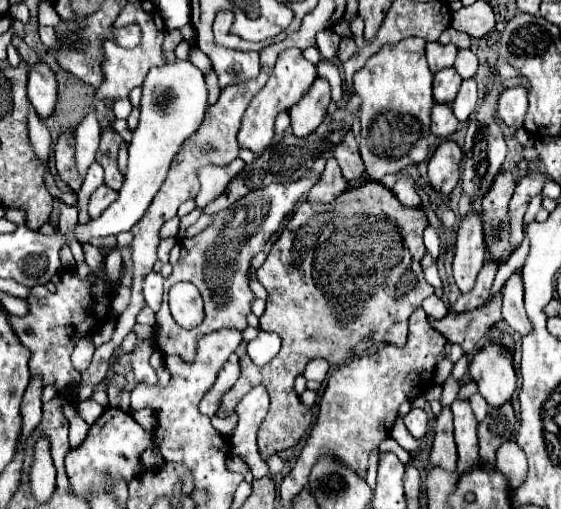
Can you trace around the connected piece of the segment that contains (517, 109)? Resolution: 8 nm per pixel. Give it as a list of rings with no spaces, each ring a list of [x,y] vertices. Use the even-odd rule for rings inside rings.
[[[510,87],[500,93],[498,97],[498,117],[508,127],[522,127],[524,115],[528,111],[528,93],[524,87]]]

